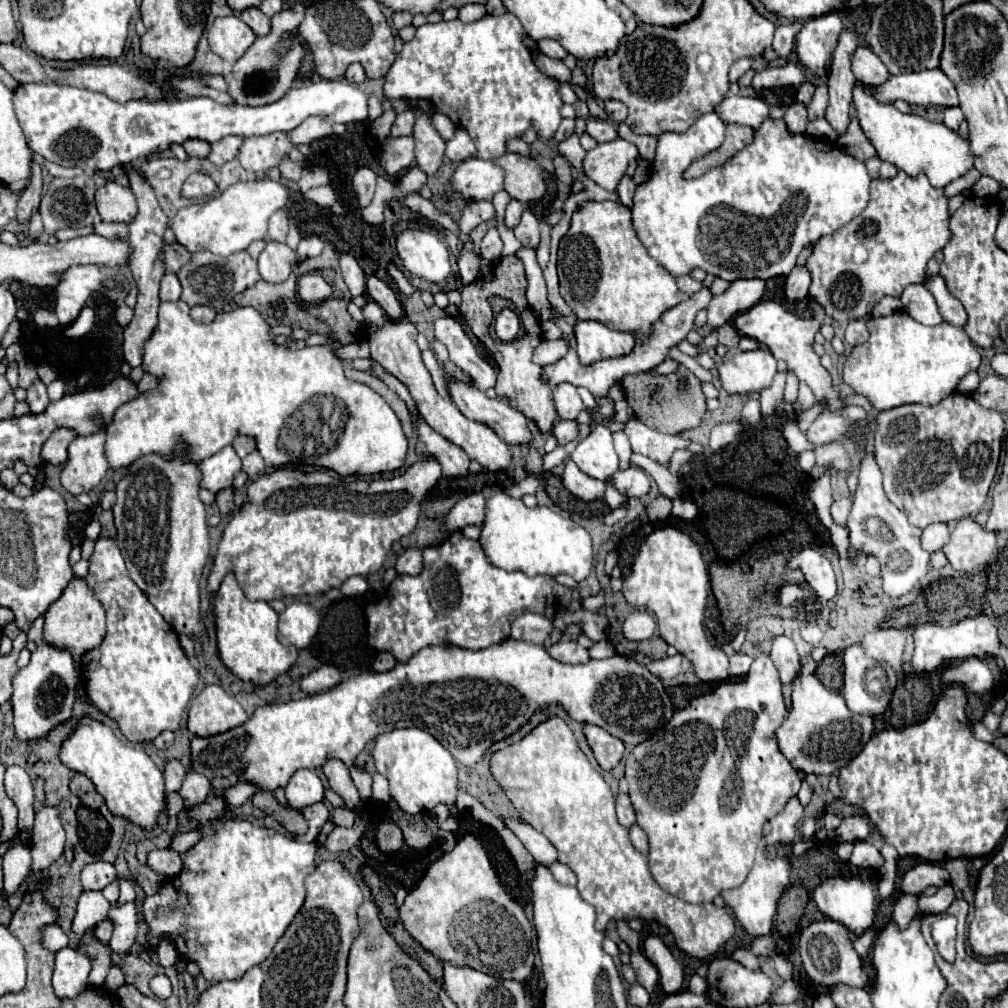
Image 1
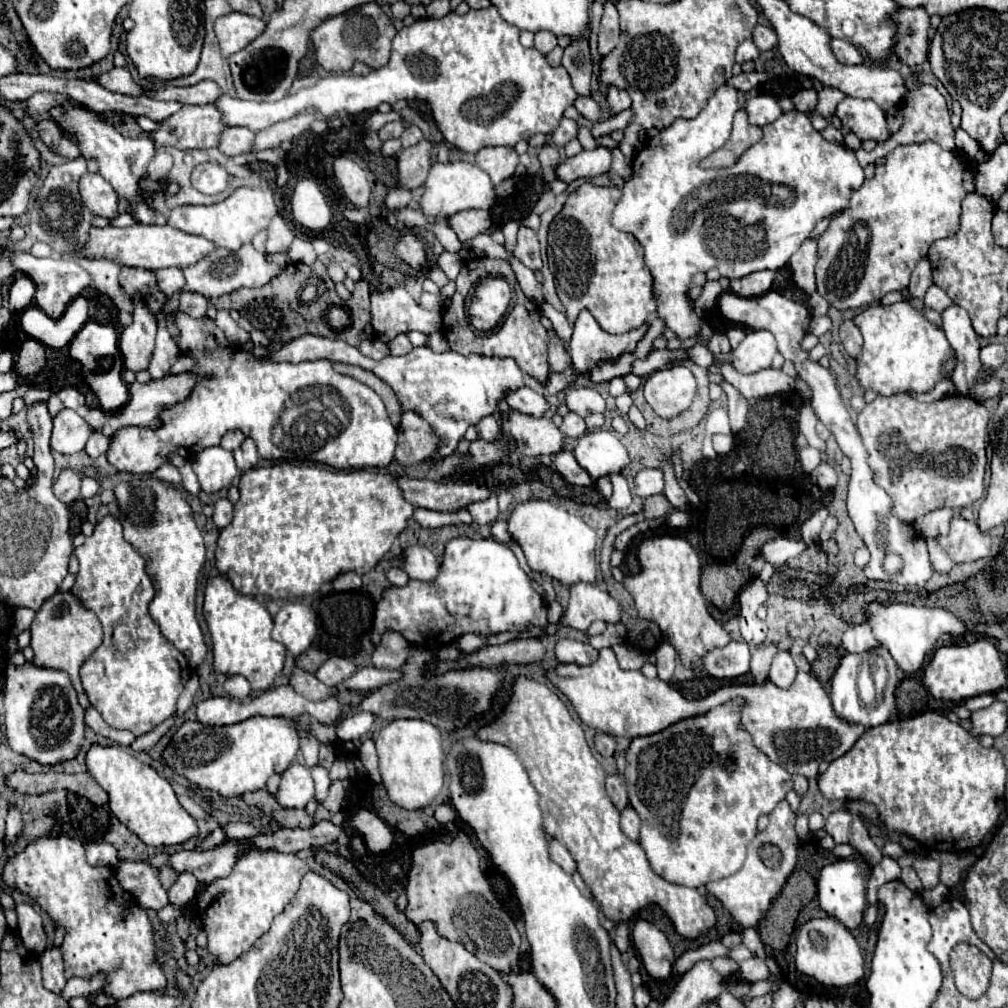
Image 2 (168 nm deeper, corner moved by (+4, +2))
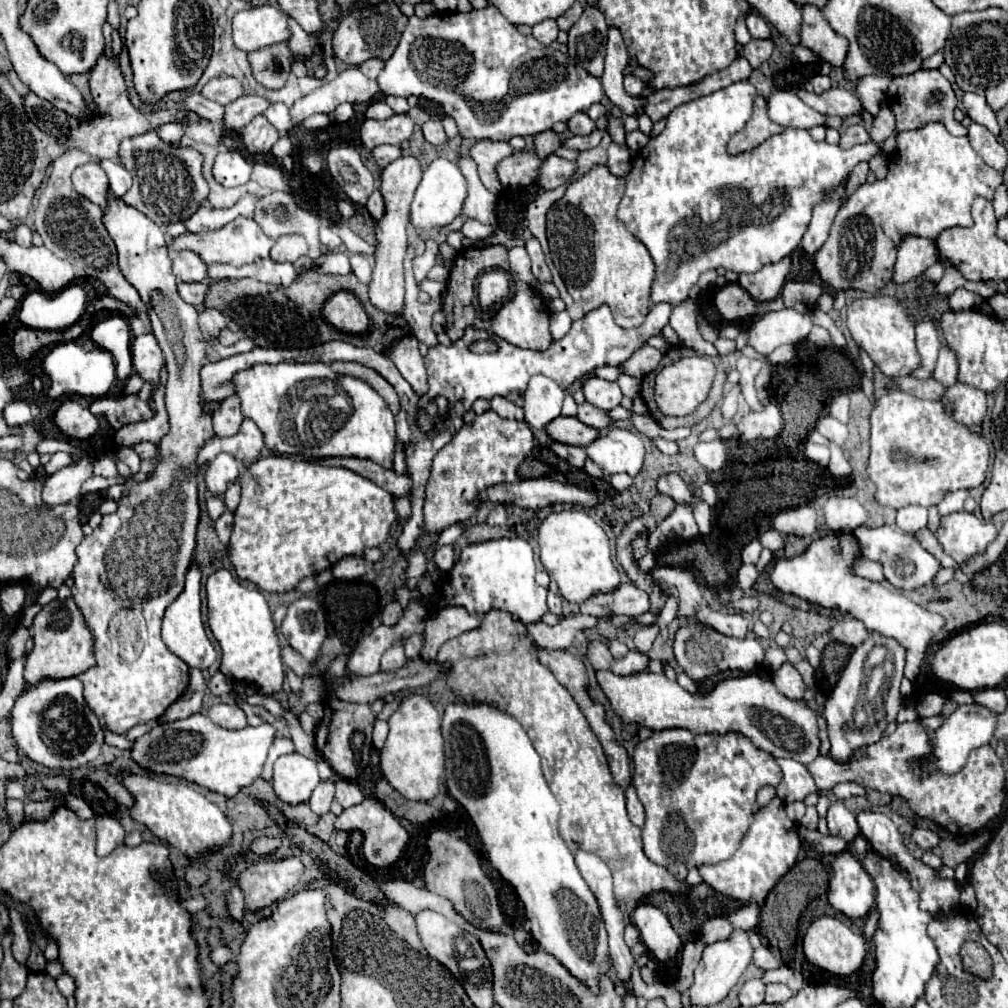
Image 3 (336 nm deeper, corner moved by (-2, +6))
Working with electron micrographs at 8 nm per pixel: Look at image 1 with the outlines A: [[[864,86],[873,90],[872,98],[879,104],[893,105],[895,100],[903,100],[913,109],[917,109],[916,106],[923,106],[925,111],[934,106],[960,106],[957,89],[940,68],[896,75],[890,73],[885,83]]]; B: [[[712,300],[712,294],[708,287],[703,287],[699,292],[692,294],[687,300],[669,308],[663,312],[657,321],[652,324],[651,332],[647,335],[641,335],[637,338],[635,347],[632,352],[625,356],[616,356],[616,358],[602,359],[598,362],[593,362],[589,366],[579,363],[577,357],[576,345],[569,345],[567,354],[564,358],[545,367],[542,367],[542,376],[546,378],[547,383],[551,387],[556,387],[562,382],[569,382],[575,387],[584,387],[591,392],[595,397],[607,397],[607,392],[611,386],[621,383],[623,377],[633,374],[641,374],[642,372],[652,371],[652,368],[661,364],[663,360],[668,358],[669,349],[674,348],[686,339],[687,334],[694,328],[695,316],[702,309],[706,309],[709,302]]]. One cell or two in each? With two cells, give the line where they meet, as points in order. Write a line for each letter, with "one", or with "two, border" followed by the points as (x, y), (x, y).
A: one
B: one

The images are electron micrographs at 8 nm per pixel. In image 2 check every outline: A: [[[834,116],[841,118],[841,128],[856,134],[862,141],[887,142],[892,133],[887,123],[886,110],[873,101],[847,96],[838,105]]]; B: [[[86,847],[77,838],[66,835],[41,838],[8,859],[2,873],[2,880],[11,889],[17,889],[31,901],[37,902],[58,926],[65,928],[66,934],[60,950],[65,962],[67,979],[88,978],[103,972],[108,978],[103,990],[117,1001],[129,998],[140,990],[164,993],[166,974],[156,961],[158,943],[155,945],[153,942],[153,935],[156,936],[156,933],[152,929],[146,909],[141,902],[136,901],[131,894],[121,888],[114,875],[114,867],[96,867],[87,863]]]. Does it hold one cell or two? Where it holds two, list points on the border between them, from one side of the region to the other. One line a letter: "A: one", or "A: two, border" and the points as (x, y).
A: one
B: one

